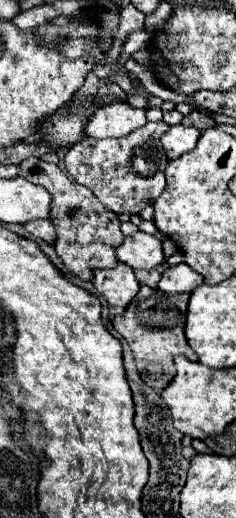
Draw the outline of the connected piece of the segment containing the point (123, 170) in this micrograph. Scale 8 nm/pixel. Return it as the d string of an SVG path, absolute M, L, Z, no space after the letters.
M146 122L142 128L122 138L94 140L82 138L70 146L66 154L66 170L74 182L92 190L92 194L108 206L108 210L120 214L138 214L150 206L164 190L164 168L168 164L166 152L160 144L160 136L168 132L166 122Z

